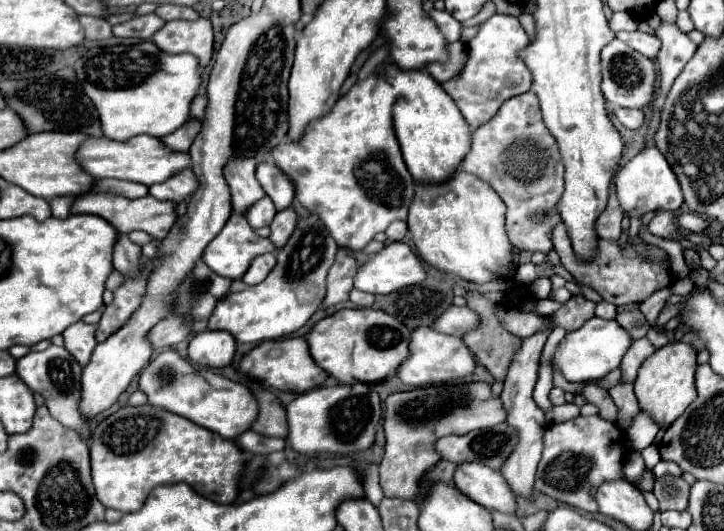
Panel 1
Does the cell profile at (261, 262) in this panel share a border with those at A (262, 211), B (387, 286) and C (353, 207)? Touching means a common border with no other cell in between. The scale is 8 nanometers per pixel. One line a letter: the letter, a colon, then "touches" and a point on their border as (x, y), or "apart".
A: apart
B: apart
C: apart

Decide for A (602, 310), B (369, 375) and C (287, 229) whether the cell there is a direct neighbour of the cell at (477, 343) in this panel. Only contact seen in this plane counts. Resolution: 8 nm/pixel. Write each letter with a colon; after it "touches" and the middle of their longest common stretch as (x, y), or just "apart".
A: apart
B: apart
C: apart

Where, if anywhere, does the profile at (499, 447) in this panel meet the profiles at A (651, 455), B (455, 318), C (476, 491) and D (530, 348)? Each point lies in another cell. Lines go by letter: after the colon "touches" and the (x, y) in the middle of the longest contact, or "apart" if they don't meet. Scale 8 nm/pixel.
A: apart
B: apart
C: touches (479, 462)
D: touches (513, 445)

